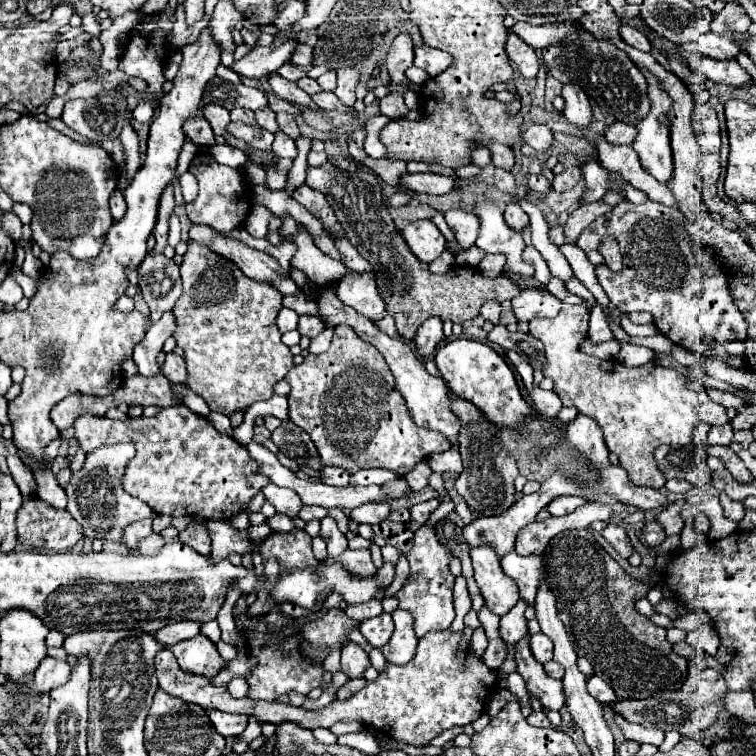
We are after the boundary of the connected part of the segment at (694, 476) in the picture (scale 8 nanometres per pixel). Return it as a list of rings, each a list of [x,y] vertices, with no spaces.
[[[696,443],[686,447],[660,445],[654,451],[654,459],[666,479],[684,479],[692,487],[710,483],[712,471],[706,465],[706,449]]]

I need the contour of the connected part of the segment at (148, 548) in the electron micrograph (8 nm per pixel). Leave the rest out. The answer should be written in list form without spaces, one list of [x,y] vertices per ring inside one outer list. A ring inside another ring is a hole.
[[[152,533],[152,535],[148,535],[144,541],[138,543],[136,551],[138,551],[138,553],[144,553],[144,555],[154,555],[162,545],[164,545],[162,535],[160,535],[160,533]]]

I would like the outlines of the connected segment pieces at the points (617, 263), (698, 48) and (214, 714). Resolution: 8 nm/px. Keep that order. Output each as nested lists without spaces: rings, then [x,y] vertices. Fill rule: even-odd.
[[[606,237],[598,249],[600,249],[600,253],[602,253],[608,269],[612,269],[612,271],[622,271],[622,253],[620,253],[620,249],[618,249],[616,239],[612,239],[612,237],[608,239],[608,237]]]
[[[712,31],[704,33],[696,43],[688,43],[688,45],[682,45],[684,49],[688,51],[694,51],[694,53],[702,53],[702,55],[708,55],[712,59],[736,59],[740,49],[726,37],[720,37],[720,35],[714,35]]]
[[[206,711],[210,721],[214,723],[216,731],[224,737],[234,737],[240,735],[246,729],[248,717],[246,715],[234,715],[234,713],[224,713],[224,711]]]

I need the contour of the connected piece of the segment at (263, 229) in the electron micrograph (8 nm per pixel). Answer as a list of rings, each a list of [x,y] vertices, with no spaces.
[[[256,205],[250,211],[244,227],[246,227],[246,231],[252,237],[266,237],[266,233],[268,233],[268,219],[270,219],[270,211],[264,205]]]

